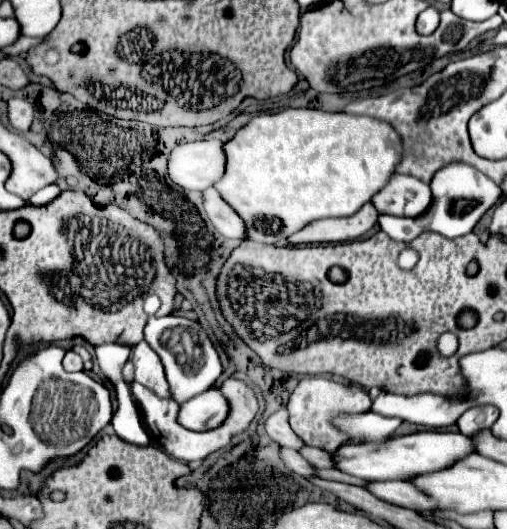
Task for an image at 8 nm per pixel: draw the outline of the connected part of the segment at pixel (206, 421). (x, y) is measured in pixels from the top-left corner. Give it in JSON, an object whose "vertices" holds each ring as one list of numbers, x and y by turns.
{"vertices":[[213,387,185,401,179,409,179,423,191,431,209,431,223,425,229,415,229,403,221,389]]}

